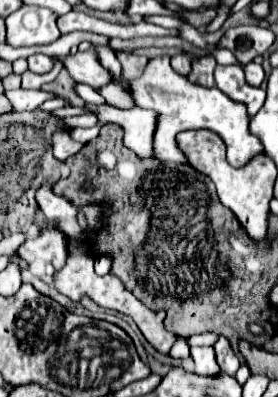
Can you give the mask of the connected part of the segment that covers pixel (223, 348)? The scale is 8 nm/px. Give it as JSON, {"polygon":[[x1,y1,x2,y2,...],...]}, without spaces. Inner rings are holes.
{"polygon":[[220,336,214,344,214,350,216,350,216,358,218,358,218,364,220,364,220,370,226,372,226,374,236,374,236,370,240,368,240,358,234,354,230,342]]}

